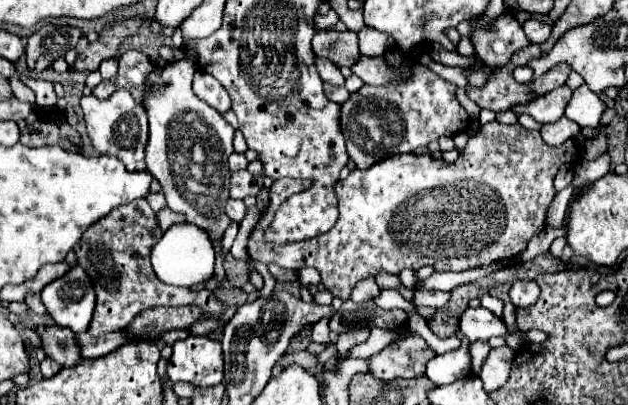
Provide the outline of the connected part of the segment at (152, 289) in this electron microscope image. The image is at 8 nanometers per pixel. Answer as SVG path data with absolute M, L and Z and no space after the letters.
M139 199L135 203L117 207L107 219L95 223L95 227L83 233L83 239L73 247L79 265L89 273L91 283L95 287L97 303L93 321L89 325L89 333L99 337L103 333L119 331L135 319L145 309L153 307L183 307L193 305L201 307L205 319L219 319L225 313L225 303L217 299L209 289L187 289L187 287L173 287L157 279L149 255L151 247L161 239L163 231L159 229L157 215L149 207L147 199Z

